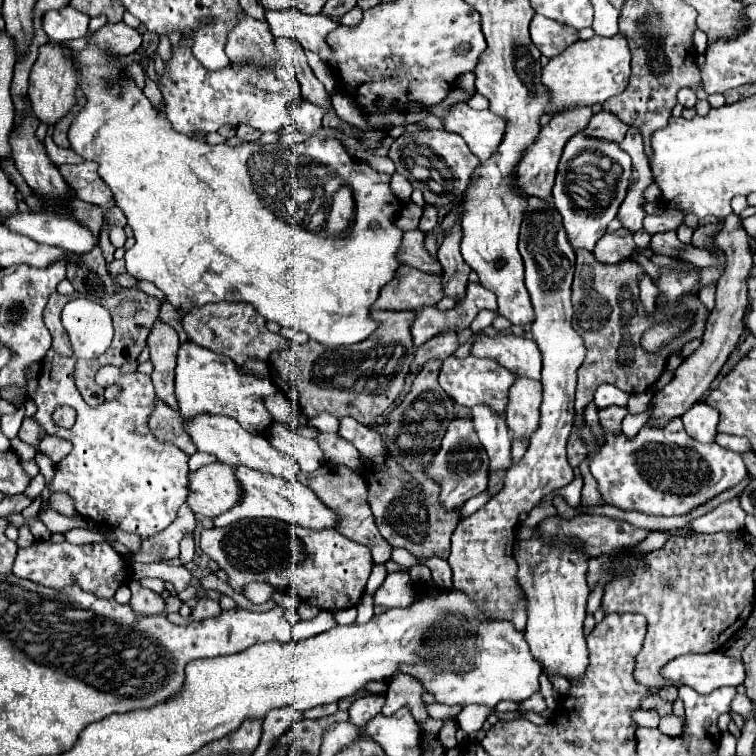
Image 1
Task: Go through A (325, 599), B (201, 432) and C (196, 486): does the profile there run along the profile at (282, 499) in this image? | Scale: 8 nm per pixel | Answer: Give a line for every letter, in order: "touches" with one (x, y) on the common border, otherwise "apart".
A: touches (276, 519)
B: touches (263, 471)
C: touches (238, 488)

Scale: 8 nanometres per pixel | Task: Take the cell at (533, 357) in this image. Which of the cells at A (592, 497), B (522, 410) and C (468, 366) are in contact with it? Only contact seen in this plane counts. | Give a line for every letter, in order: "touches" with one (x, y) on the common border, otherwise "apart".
A: apart
B: touches (528, 377)
C: touches (495, 361)

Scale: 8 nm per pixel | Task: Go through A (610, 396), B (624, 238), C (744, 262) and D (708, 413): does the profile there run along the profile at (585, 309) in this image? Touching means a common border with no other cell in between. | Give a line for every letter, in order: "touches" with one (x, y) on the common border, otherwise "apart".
A: touches (613, 385)
B: touches (605, 262)
C: touches (705, 327)
D: apart

